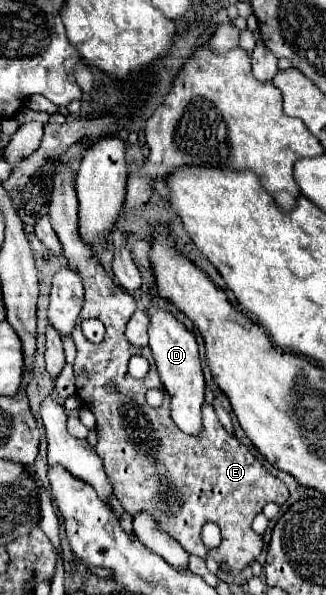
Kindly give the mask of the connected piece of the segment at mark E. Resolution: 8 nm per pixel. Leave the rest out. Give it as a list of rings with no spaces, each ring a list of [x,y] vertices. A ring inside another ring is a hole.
[[[66,167],[56,169],[56,177],[54,177],[54,189],[52,189],[52,205],[50,205],[50,221],[52,227],[64,247],[64,255],[68,257],[68,265],[72,265],[72,269],[76,269],[82,277],[86,295],[84,295],[84,307],[78,315],[78,323],[72,331],[72,339],[76,343],[76,361],[74,361],[74,373],[76,373],[76,393],[82,399],[82,403],[94,413],[96,417],[96,433],[98,433],[98,443],[96,443],[96,453],[104,463],[104,471],[106,477],[110,479],[112,491],[116,495],[116,499],[122,503],[122,507],[130,513],[136,515],[138,511],[148,511],[166,533],[170,533],[184,549],[186,553],[198,555],[198,557],[212,557],[216,563],[226,563],[230,571],[242,571],[246,565],[250,565],[264,549],[264,539],[262,535],[252,531],[252,519],[262,511],[262,507],[266,503],[286,503],[288,499],[288,489],[286,485],[276,479],[252,453],[250,449],[236,439],[234,435],[230,435],[218,421],[216,411],[210,403],[204,403],[202,407],[202,433],[200,435],[186,435],[178,429],[178,425],[172,421],[170,417],[170,397],[168,393],[164,393],[164,403],[158,409],[152,409],[146,405],[146,391],[148,389],[162,389],[160,383],[160,375],[156,371],[154,359],[152,359],[152,351],[150,347],[134,347],[126,341],[124,337],[124,325],[128,323],[128,319],[132,317],[132,313],[136,311],[136,301],[130,293],[126,293],[120,285],[116,285],[100,267],[98,257],[92,257],[92,253],[88,253],[88,249],[84,249],[84,243],[80,241],[78,235],[78,199],[76,199],[76,191],[74,191],[74,179],[72,179],[72,171]],[[84,319],[100,319],[106,327],[106,335],[102,339],[102,343],[90,343],[80,329],[80,321]],[[140,353],[150,361],[150,373],[144,379],[134,379],[128,373],[128,359]],[[116,381],[118,383],[118,391],[116,393],[106,393],[106,383]],[[214,521],[220,531],[222,531],[222,543],[214,549],[208,549],[202,543],[202,527],[204,523]]]

